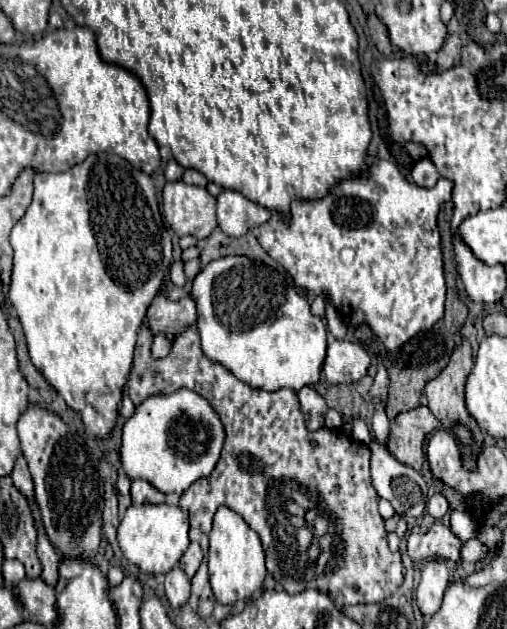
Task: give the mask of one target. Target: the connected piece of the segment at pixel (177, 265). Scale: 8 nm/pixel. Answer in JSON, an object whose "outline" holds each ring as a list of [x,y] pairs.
{"outline":[[[176,260],[176,262],[172,264],[172,268],[170,268],[170,280],[172,280],[172,284],[178,286],[178,288],[184,286],[186,276],[184,276],[184,272],[182,272],[182,260]]]}

